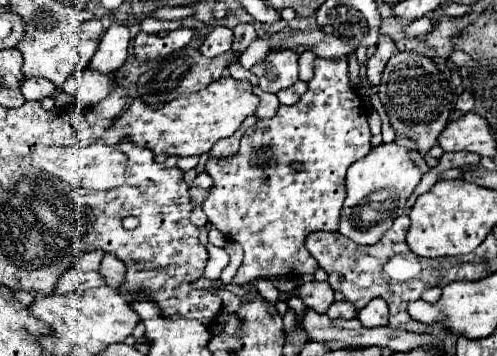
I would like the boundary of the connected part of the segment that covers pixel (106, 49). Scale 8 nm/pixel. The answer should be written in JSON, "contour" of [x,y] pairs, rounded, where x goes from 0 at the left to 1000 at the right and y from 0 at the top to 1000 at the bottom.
{"contour":[[[227,65],[203,104],[199,138],[187,154],[187,171],[179,188],[203,205],[215,205],[215,211],[235,199],[260,154],[260,115],[264,115],[260,76]]]}

